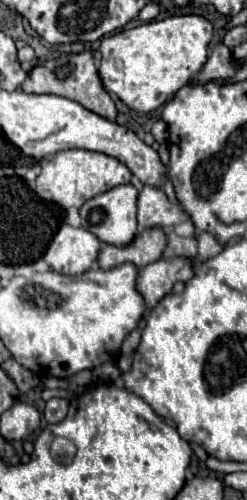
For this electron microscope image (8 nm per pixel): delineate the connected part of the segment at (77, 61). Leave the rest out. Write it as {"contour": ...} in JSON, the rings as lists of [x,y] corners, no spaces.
{"contour":[[[82,51],[78,55],[62,55],[58,59],[50,59],[42,65],[36,65],[26,81],[22,83],[24,93],[52,93],[52,95],[60,95],[66,99],[72,99],[80,105],[84,105],[86,109],[106,117],[108,121],[116,119],[116,105],[112,101],[112,97],[108,95],[108,91],[102,87],[102,81],[98,77],[96,65],[94,65],[94,57],[90,51]]]}

